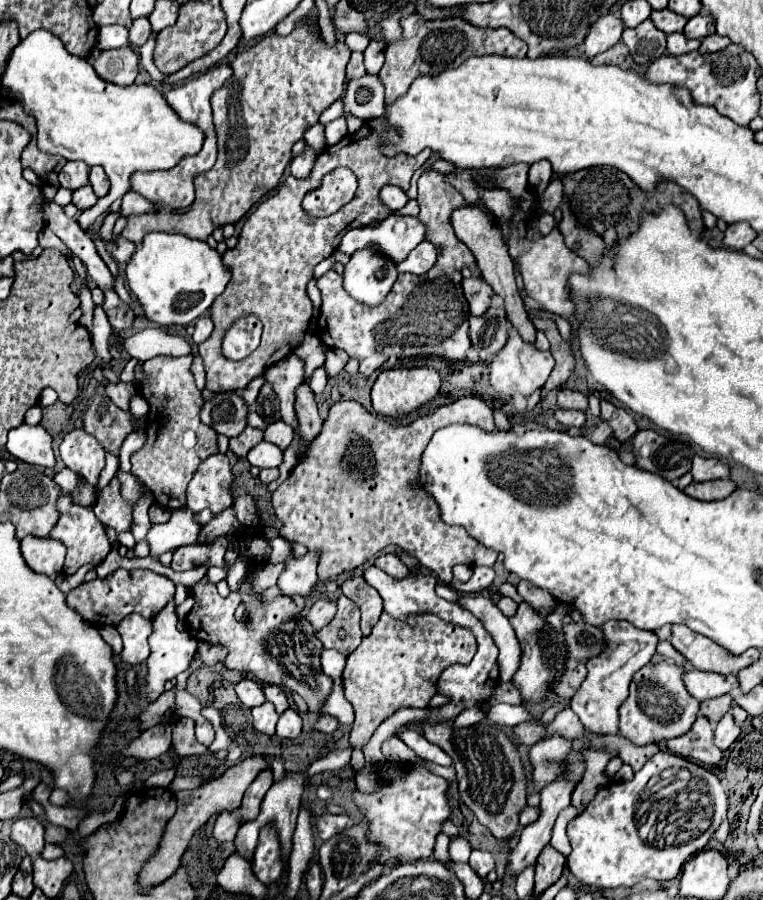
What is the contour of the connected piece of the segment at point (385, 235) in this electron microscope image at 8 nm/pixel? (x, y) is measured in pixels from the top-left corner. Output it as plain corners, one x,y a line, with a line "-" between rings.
389,216
377,228
365,226
349,230
339,244
339,250
353,254
371,242
377,244
377,248
391,260
403,262
405,256
409,256
409,252
423,240
425,228
417,216

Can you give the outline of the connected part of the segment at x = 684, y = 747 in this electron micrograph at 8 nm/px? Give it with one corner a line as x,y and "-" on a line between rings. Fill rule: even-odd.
699,716
687,734
671,738
667,748
677,756
709,766
717,764
723,756
723,752
713,744
713,726
705,716

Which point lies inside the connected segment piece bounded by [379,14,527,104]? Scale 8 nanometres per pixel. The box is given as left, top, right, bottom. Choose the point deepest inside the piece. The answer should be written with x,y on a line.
428,47

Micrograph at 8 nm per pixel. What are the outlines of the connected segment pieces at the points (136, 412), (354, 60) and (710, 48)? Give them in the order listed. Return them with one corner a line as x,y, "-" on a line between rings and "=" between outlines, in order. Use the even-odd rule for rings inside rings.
136,393
130,400
130,412
135,418
142,418
149,412
149,405
143,397
=
353,52
351,60
347,64
347,82
351,82
353,78
359,78
365,74
365,66
363,66
363,54
=
711,34
701,42
699,52
707,54
707,52
719,52
723,48
727,48
731,44
731,40
727,40
727,36
719,36
719,34

